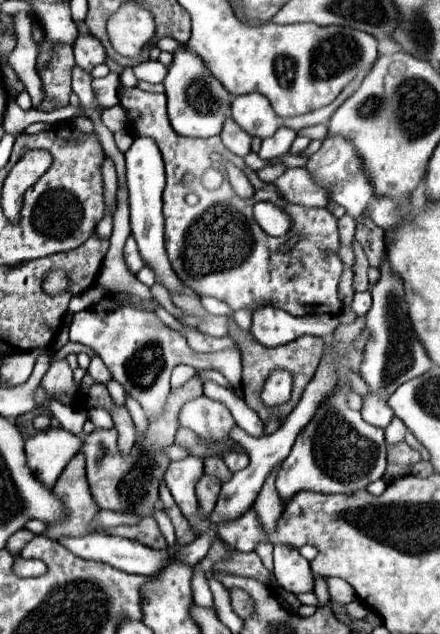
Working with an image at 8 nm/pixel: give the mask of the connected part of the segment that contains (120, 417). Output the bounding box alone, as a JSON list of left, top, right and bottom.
[111,405,135,455]

